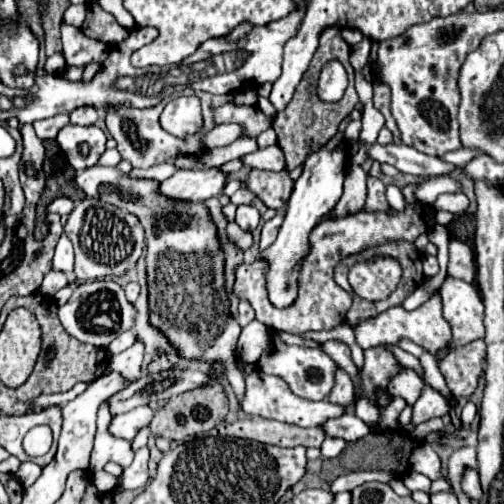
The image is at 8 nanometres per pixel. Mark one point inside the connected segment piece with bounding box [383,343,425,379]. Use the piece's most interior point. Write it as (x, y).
(403, 357)

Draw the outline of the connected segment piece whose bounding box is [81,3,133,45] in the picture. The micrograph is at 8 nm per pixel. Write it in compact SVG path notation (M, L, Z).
M87 3L87 19L81 27L81 31L91 37L99 39L105 45L117 45L121 43L133 29L121 27L111 13L101 9L97 3Z

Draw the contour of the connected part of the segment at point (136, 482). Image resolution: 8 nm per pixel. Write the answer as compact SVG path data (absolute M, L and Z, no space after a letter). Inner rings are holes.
M141 447L135 453L133 463L123 471L123 487L125 489L139 489L147 483L147 477L149 477L147 461L149 461L149 449Z

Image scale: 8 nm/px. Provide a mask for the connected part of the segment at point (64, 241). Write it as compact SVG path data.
M65 235L59 237L51 263L53 263L53 269L63 271L71 277L71 273L73 273L73 245Z

